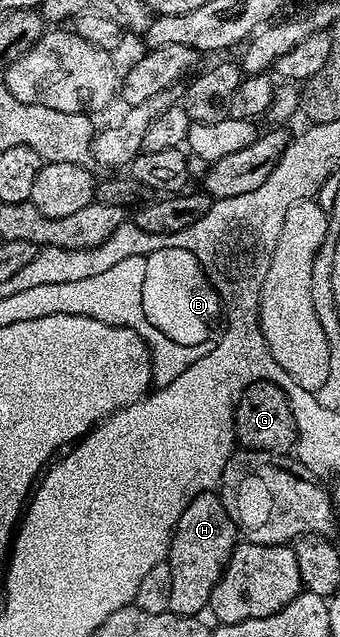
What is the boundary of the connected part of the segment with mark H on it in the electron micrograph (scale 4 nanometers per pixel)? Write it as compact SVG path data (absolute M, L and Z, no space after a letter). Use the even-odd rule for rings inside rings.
M215 492L198 495L182 511L172 542L168 545L166 563L170 567L170 610L183 617L194 617L208 609L208 600L224 573L232 550L238 544L236 524L226 515L219 496Z

